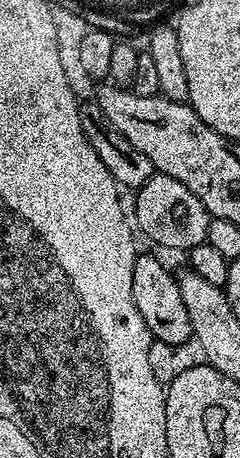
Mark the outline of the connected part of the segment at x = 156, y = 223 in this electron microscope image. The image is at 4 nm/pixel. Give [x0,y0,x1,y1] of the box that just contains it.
[131,172,211,251]

